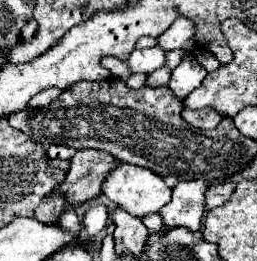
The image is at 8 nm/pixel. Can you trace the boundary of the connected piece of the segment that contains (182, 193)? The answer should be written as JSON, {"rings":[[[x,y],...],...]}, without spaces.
{"rings":[[[201,180],[179,182],[173,188],[173,200],[159,210],[159,214],[163,216],[163,224],[167,228],[185,226],[193,232],[199,230],[205,212],[205,192],[207,184]]]}

